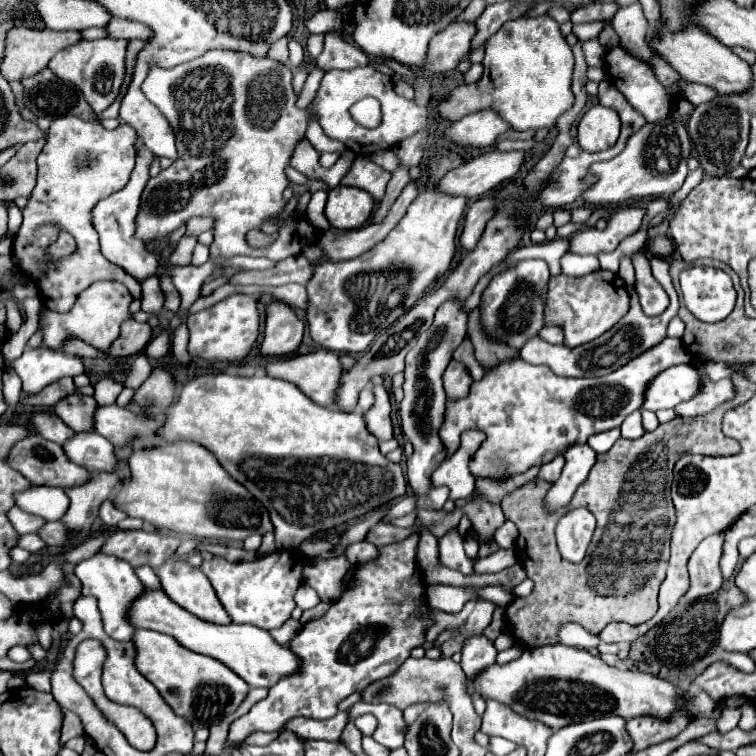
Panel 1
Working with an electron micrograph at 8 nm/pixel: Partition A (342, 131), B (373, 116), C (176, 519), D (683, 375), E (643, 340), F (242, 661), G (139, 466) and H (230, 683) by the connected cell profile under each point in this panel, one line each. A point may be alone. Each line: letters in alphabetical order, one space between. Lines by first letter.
A
B
C G
D
E
F
H

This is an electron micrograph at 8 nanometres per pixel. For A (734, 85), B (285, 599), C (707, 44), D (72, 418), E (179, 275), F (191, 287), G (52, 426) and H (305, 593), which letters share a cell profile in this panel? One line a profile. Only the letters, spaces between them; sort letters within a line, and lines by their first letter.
A C
B
D
E F
G
H

